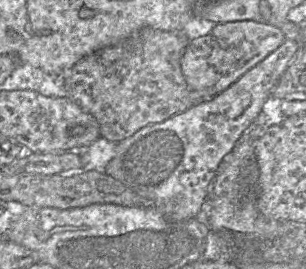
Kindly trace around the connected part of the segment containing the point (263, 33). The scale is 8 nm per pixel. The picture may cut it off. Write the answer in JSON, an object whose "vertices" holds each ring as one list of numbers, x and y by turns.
{"vertices":[[253,20,216,23,208,34,189,41,181,58,181,70,192,90,207,91,212,98,264,60,285,39,281,29]]}

